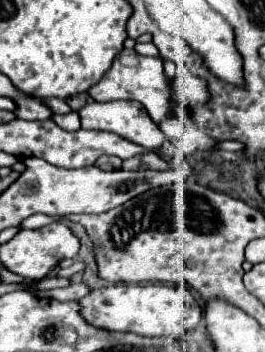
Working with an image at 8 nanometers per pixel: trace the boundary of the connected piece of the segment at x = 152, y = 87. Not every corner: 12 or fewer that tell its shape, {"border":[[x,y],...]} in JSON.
{"border":[[123,49],[89,95],[135,99],[159,125],[175,113],[161,57]]}

